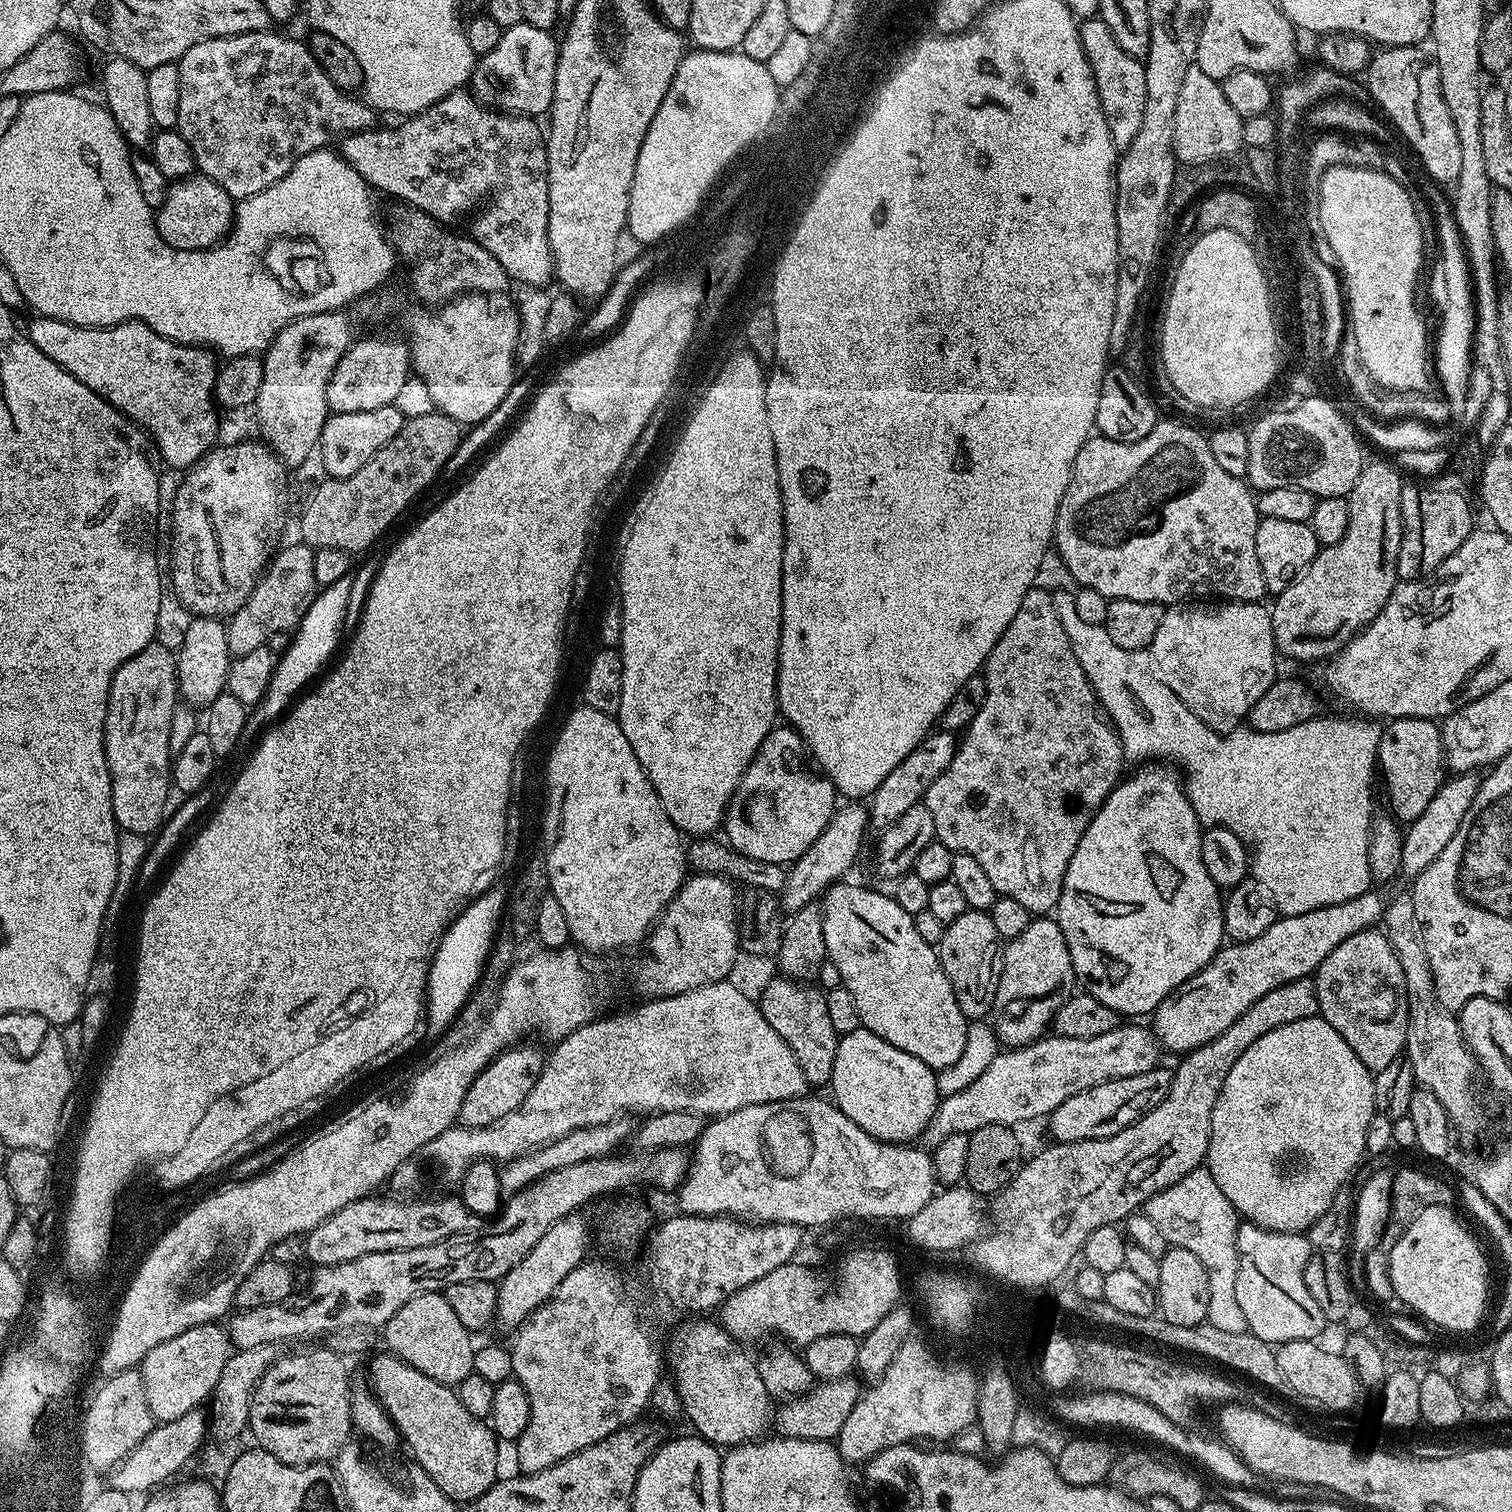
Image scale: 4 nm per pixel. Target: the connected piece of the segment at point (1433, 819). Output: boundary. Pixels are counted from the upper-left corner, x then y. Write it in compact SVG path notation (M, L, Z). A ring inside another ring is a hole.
M1456 774L1445 779L1434 798L1430 798L1430 806L1426 806L1426 810L1422 810L1422 814L1418 814L1418 818L1407 825L1400 863L1401 877L1415 878L1422 874L1422 870L1426 870L1426 866L1430 866L1430 862L1434 862L1434 858L1446 850L1450 838L1458 834L1458 826L1462 826L1462 818L1466 818L1480 789L1480 782L1481 777L1476 774Z

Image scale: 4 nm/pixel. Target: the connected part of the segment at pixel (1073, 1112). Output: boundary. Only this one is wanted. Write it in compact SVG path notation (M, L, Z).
M1157 1066L1148 1072L1134 1074L1130 1078L1107 1080L1090 1090L1082 1090L1082 1094L1074 1094L1062 1102L1052 1115L1047 1117L1046 1124L1052 1131L1053 1141L1065 1144L1079 1140L1097 1140L1118 1134L1118 1130L1126 1130L1138 1118L1152 1112L1166 1094L1172 1089L1173 1069Z

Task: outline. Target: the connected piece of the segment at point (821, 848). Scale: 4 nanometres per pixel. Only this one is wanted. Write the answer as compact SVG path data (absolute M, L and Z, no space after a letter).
M860 802L845 804L848 804L845 808L844 805L837 807L832 813L826 830L818 834L814 846L810 846L810 850L806 850L806 854L802 854L802 858L791 865L784 888L778 894L779 907L785 913L797 912L813 903L829 886L843 881L847 877L844 875L851 870L852 859L859 854L860 847L864 844L864 835L870 832L870 812Z

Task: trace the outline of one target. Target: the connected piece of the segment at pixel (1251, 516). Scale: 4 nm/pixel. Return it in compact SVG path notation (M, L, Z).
M1164 418L1157 419L1154 430L1150 430L1150 434L1146 434L1146 438L1142 438L1133 444L1126 442L1114 442L1110 438L1101 436L1099 434L1093 435L1082 446L1082 450L1078 450L1078 458L1074 458L1074 466L1070 474L1070 482L1066 486L1066 494L1060 503L1060 513L1056 519L1056 534L1054 537L1055 547L1060 547L1060 560L1064 563L1064 568L1077 581L1075 582L1079 587L1089 588L1090 590L1098 590L1098 594L1107 596L1109 600L1133 600L1134 602L1150 602L1151 604L1159 604L1161 606L1169 606L1185 601L1191 601L1193 598L1219 598L1221 601L1240 601L1242 603L1254 603L1263 601L1266 596L1266 589L1264 586L1264 579L1262 578L1262 566L1258 566L1258 552L1254 546L1254 538L1256 531L1260 525L1262 517L1256 511L1256 496L1253 489L1239 476L1231 476L1226 474L1226 470L1222 470L1222 466L1218 466L1218 461L1214 459L1214 454L1210 454L1210 446L1208 445L1208 436L1205 433L1200 433L1198 429L1191 428L1188 424L1179 424L1176 420L1164 420Z

